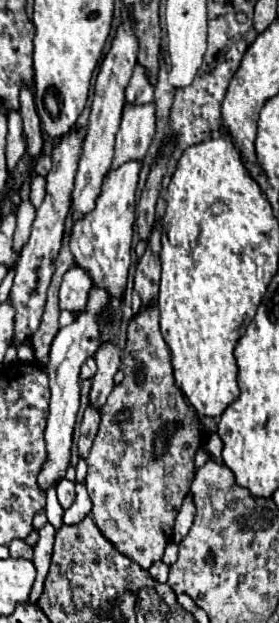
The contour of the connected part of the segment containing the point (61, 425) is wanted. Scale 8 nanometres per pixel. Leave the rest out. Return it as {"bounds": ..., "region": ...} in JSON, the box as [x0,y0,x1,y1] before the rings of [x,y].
{"bounds":[37,286,109,492],"region":[[[93,286],[89,292],[89,300],[83,312],[75,316],[75,320],[61,328],[57,336],[53,338],[51,344],[51,354],[49,354],[49,364],[45,368],[49,376],[49,386],[51,386],[51,408],[49,408],[49,420],[45,428],[45,444],[47,444],[47,460],[37,476],[37,484],[41,492],[47,492],[53,488],[61,478],[65,478],[67,466],[69,466],[69,448],[71,448],[71,436],[73,436],[73,426],[75,426],[75,416],[79,410],[79,368],[83,360],[93,356],[93,352],[99,348],[101,338],[99,338],[99,318],[105,312],[109,302],[109,294],[101,286]]]}

